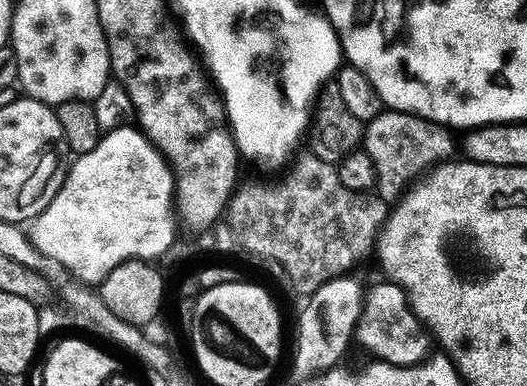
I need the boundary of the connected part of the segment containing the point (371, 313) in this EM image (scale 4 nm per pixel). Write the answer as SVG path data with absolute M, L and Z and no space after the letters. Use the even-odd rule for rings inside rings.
M391 282L369 289L354 336L366 347L373 348L383 363L401 366L415 366L421 363L429 355L428 347L434 344L429 329L422 326L420 318L408 303L407 293L399 284Z

